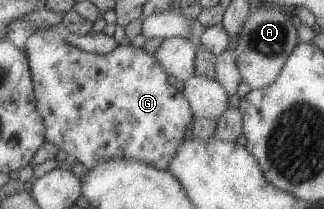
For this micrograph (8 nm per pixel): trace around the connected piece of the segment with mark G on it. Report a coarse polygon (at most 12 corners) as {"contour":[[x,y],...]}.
{"contour":[[142,48],[21,49],[45,141],[165,170],[193,115]]}

